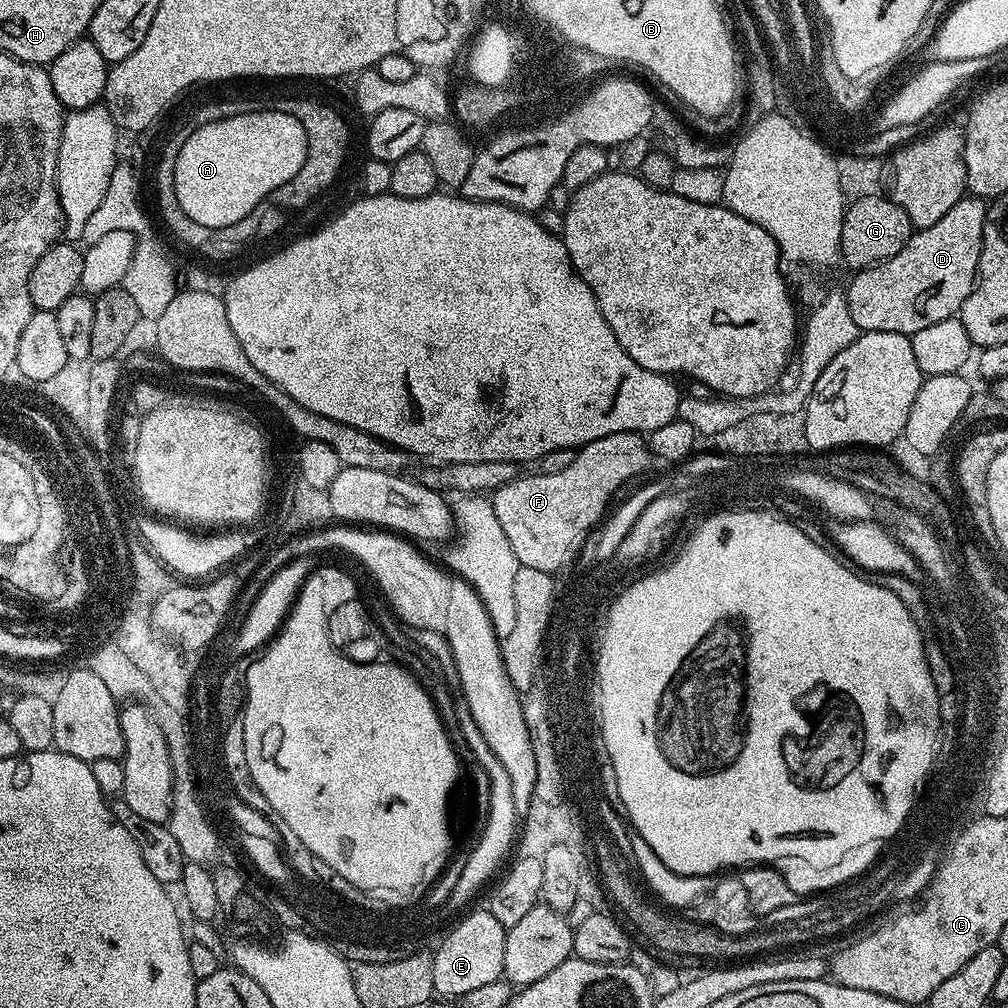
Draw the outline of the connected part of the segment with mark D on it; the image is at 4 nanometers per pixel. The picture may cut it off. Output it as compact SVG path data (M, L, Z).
M965 195L964 199L954 202L950 210L934 226L913 231L912 237L890 258L872 268L862 268L846 287L850 318L859 326L861 332L897 332L911 338L925 326L934 326L934 322L942 322L946 318L956 316L966 298L972 293L972 285L976 283L976 271L982 250L984 223L988 213L988 204L979 196Z

